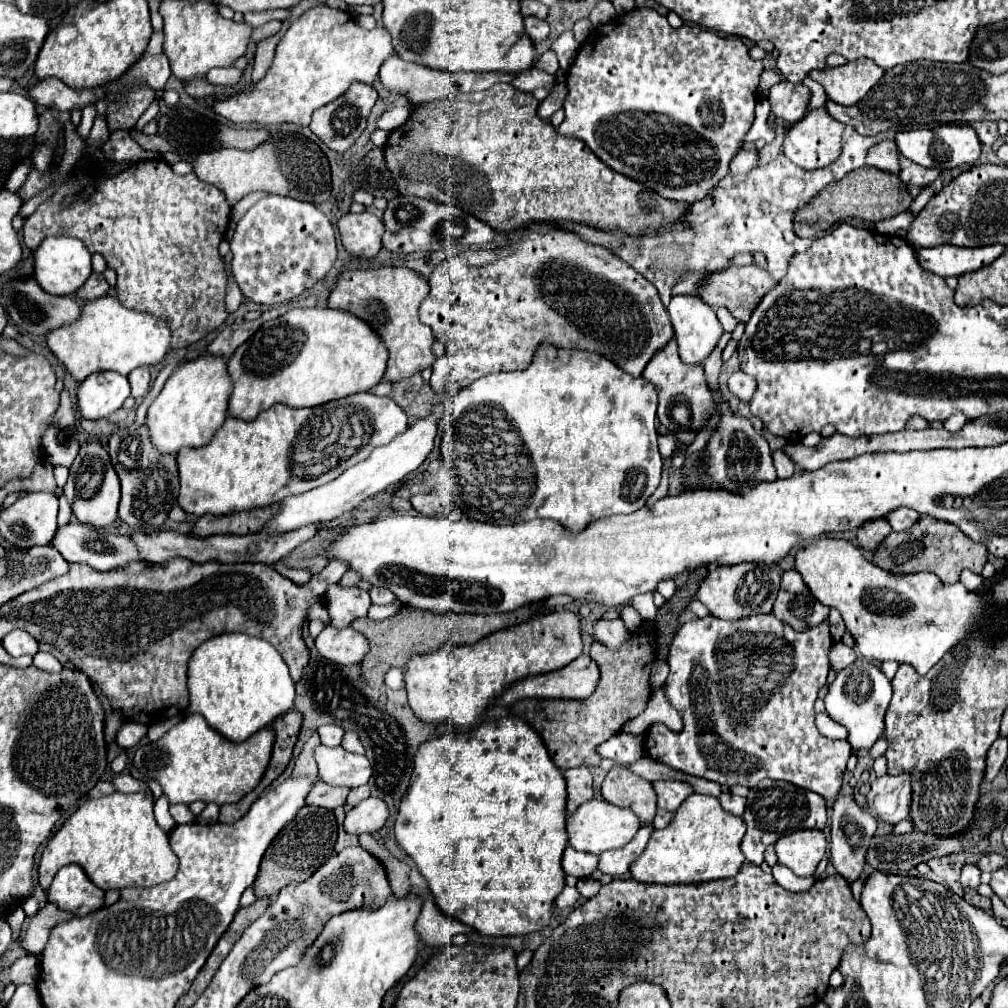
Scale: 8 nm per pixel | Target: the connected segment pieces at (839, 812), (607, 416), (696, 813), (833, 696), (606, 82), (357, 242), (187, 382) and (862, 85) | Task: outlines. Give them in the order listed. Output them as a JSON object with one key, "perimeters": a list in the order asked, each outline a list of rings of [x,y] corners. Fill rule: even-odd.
{"perimeters":[[[[846,795],[836,797],[830,811],[830,861],[834,869],[848,883],[854,883],[862,875],[862,869],[866,863],[866,851],[868,851],[870,839],[874,837],[874,831],[876,831],[876,819],[868,811],[856,805],[854,797],[846,797]]],[[[540,345],[534,363],[526,371],[512,373],[494,373],[476,379],[472,385],[464,387],[460,393],[452,397],[452,403],[444,417],[444,439],[442,439],[442,465],[448,469],[454,485],[452,499],[454,505],[474,521],[482,523],[522,523],[530,519],[554,519],[566,531],[580,533],[592,521],[610,517],[616,513],[634,513],[646,505],[646,499],[658,489],[660,473],[662,473],[662,457],[658,453],[656,443],[656,389],[644,377],[632,377],[618,369],[612,361],[598,357],[596,353],[586,351],[558,351],[548,345]]],[[[692,793],[674,813],[672,823],[652,833],[644,853],[630,865],[630,875],[646,885],[692,885],[734,877],[744,863],[740,851],[744,831],[744,821],[726,813],[718,797]]],[[[856,659],[852,665],[842,669],[834,683],[830,685],[830,691],[826,695],[826,713],[830,719],[834,719],[838,725],[846,727],[852,751],[858,753],[862,749],[872,749],[874,743],[880,739],[884,731],[884,711],[892,697],[892,685],[890,679],[870,661]]],[[[634,9],[634,11],[618,17],[616,21],[594,29],[592,35],[582,43],[582,47],[566,75],[566,85],[568,85],[568,95],[564,99],[566,117],[558,125],[556,131],[560,135],[568,135],[568,137],[576,137],[576,139],[584,141],[588,145],[588,149],[598,159],[602,159],[608,167],[654,189],[658,195],[672,199],[672,201],[684,201],[684,203],[692,205],[696,201],[706,199],[712,193],[712,189],[718,185],[718,181],[730,171],[730,161],[740,151],[740,143],[748,135],[748,131],[754,123],[754,105],[758,99],[758,77],[760,77],[762,69],[764,69],[762,61],[752,61],[748,57],[748,47],[744,45],[744,41],[740,41],[736,37],[726,37],[716,31],[702,29],[698,25],[684,25],[680,29],[674,29],[666,21],[666,17],[656,13],[654,9]]],[[[370,211],[340,217],[338,231],[344,249],[354,257],[372,259],[382,249],[380,237],[384,233],[384,223]]],[[[202,355],[180,365],[148,409],[146,427],[152,447],[162,455],[178,455],[184,447],[198,449],[208,445],[226,419],[230,389],[232,385],[226,373],[226,361],[222,361],[222,357]]],[[[856,59],[842,67],[826,67],[810,73],[810,77],[824,87],[828,99],[840,105],[858,103],[882,75],[884,69],[872,59]]]]}

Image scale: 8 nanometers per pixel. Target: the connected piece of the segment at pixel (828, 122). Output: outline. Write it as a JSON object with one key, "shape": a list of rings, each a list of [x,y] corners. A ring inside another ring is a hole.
{"shape":[[[814,109],[810,115],[806,115],[800,123],[796,123],[790,133],[786,135],[786,141],[782,145],[784,155],[796,163],[802,169],[818,169],[818,167],[826,167],[830,163],[834,163],[840,155],[840,147],[842,147],[842,133],[844,133],[844,125],[830,119],[826,109]]]}

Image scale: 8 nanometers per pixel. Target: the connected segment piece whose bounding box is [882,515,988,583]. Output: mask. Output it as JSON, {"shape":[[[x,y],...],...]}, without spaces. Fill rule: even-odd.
{"shape":[[[920,517],[918,525],[904,533],[890,533],[882,545],[932,545],[932,551],[916,551],[908,563],[902,563],[902,573],[916,573],[916,571],[930,571],[936,573],[942,583],[956,583],[962,569],[970,569],[974,573],[980,573],[986,557],[986,545],[974,543],[970,537],[966,537],[956,525],[950,525],[946,521],[938,521],[934,517]]]}

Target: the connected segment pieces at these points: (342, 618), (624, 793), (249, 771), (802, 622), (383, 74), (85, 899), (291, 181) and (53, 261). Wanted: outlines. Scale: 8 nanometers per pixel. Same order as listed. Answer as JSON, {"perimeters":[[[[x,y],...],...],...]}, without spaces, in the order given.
{"perimeters":[[[[340,583],[328,585],[324,593],[324,603],[330,613],[330,625],[348,627],[354,619],[364,617],[370,607],[368,591],[360,591],[354,587],[344,587]]],[[[614,765],[608,771],[602,783],[602,797],[616,807],[634,811],[642,823],[650,823],[656,817],[656,793],[652,785],[626,767]]],[[[188,715],[182,719],[178,725],[174,725],[162,739],[158,741],[148,741],[142,743],[132,759],[132,765],[148,779],[154,779],[160,787],[162,793],[168,797],[170,805],[178,803],[192,803],[192,801],[204,801],[204,803],[216,803],[216,805],[226,805],[226,803],[236,803],[240,801],[246,793],[250,793],[258,781],[262,779],[266,765],[270,761],[272,753],[272,743],[274,743],[274,731],[272,729],[260,729],[254,733],[254,737],[246,739],[244,743],[232,743],[226,737],[218,735],[202,715]]],[[[784,571],[782,583],[778,591],[778,599],[774,603],[772,613],[786,625],[796,631],[810,629],[812,625],[820,625],[828,617],[828,607],[824,607],[812,593],[806,589],[798,571]]],[[[392,55],[380,69],[380,81],[388,91],[404,95],[412,105],[430,105],[456,93],[450,73],[426,69]]],[[[78,865],[62,867],[50,889],[48,889],[48,901],[56,903],[58,909],[88,915],[92,911],[98,911],[104,903],[104,891],[98,889]]],[[[276,133],[254,151],[220,149],[200,153],[194,159],[192,167],[196,167],[196,177],[200,181],[216,185],[226,195],[230,207],[234,207],[242,197],[256,191],[286,195],[314,205],[328,201],[328,197],[332,195],[332,177],[326,155],[314,141],[296,133]]],[[[48,237],[36,251],[34,251],[34,277],[42,285],[42,289],[50,291],[52,295],[74,295],[90,277],[90,253],[78,239],[68,237]]]]}

